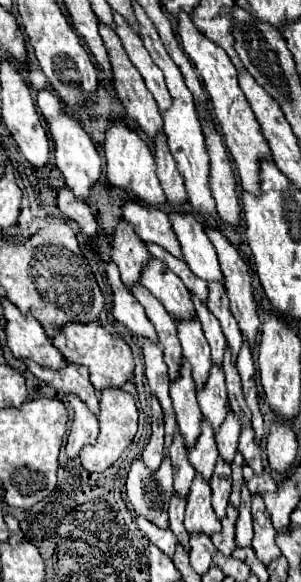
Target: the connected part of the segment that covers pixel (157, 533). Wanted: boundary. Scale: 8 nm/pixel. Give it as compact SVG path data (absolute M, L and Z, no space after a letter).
M138 516L138 526L144 532L144 536L148 536L148 540L152 544L156 544L164 554L168 554L168 556L174 554L178 540L170 528L160 528L156 524L150 524L150 520L144 520L144 516Z

